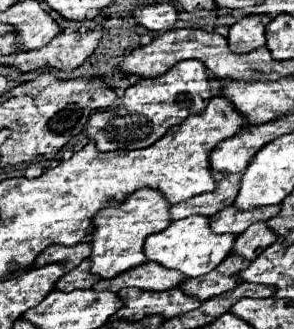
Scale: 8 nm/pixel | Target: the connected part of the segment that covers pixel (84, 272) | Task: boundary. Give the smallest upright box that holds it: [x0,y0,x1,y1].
[56,259,100,291]

